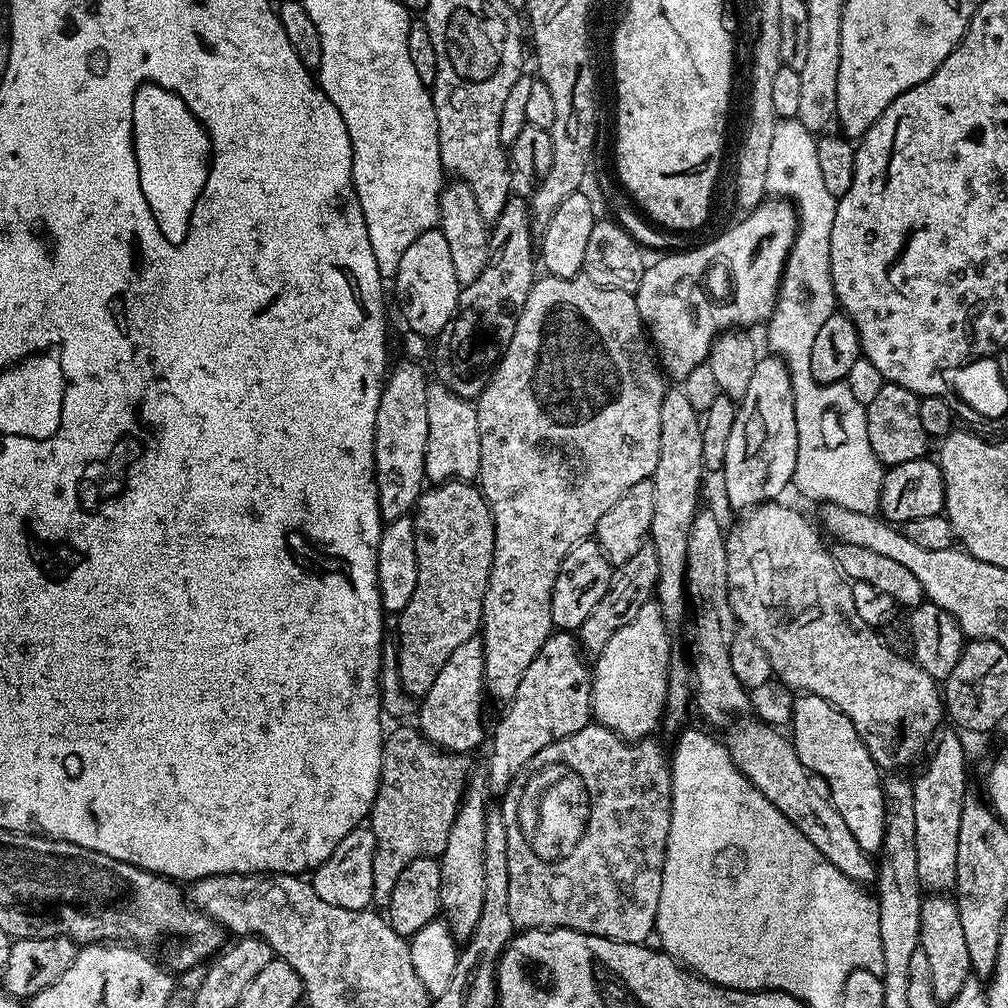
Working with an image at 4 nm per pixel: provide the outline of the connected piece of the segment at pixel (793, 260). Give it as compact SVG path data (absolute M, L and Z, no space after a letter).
M777 119L774 126L774 138L770 141L770 163L766 169L766 193L772 198L783 198L791 202L796 209L796 237L788 252L788 260L784 264L784 273L780 280L779 292L768 322L768 344L773 353L783 353L784 328L808 328L814 330L830 314L837 311L836 295L830 274L830 229L834 227L837 197L826 190L820 167L818 166L817 137L802 122Z

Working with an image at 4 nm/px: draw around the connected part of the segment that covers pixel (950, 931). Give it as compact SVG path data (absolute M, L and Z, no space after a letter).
M928 894L923 897L922 900L922 914L920 915L920 947L924 953L926 954L926 963L930 966L930 986L934 986L934 996L940 1000L941 1005L947 1006L951 1003L952 999L956 994L958 994L958 990L962 990L962 982L966 982L970 975L973 973L972 971L972 963L970 962L970 950L966 947L966 934L962 930L962 918L958 914L958 910L956 909L956 901L955 899L949 898L944 894Z

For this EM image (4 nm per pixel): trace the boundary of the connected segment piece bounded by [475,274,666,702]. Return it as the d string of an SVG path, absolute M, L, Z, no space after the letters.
M583 274L570 278L545 275L533 283L508 347L492 369L492 377L487 386L475 401L480 435L478 487L486 498L494 522L492 569L484 595L484 613L480 619L484 646L484 687L491 699L493 696L496 700L507 702L514 698L514 694L518 694L518 685L522 682L522 674L526 674L526 666L534 662L538 650L542 650L542 642L546 642L546 638L552 635L554 625L550 614L550 598L554 590L554 578L558 578L558 570L566 554L570 554L578 542L589 539L595 533L598 518L602 518L602 514L606 514L606 510L610 510L610 506L614 506L614 502L618 502L618 498L622 498L630 486L649 479L654 474L658 466L658 438L662 426L660 415L665 391L666 376L646 335L646 327L640 318L633 293L603 288L590 282Z

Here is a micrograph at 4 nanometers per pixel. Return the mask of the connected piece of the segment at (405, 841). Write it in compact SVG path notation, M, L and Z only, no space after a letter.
M415 727L396 728L393 732L391 729L385 735L380 781L370 813L370 827L376 839L372 904L377 909L387 909L390 894L394 894L394 886L398 886L398 878L402 870L410 866L410 862L427 856L439 858L446 850L446 838L450 838L450 826L454 826L460 799L463 798L464 787L468 784L470 775L468 760L467 755L446 752L437 744L432 744Z

